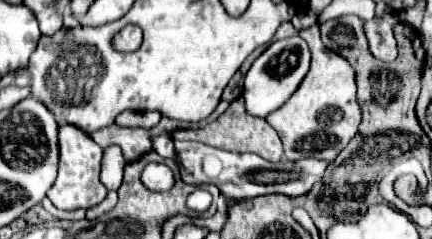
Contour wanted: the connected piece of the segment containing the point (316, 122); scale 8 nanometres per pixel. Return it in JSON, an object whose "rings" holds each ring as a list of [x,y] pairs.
{"rings":[[[314,23],[310,29],[302,29],[290,35],[300,35],[312,53],[310,71],[298,85],[298,91],[278,109],[272,111],[266,121],[276,129],[284,143],[284,155],[290,161],[298,159],[324,159],[332,161],[356,135],[360,123],[360,107],[356,103],[356,83],[354,83],[354,69],[342,59],[338,53],[324,47],[320,41],[320,27]]]}

